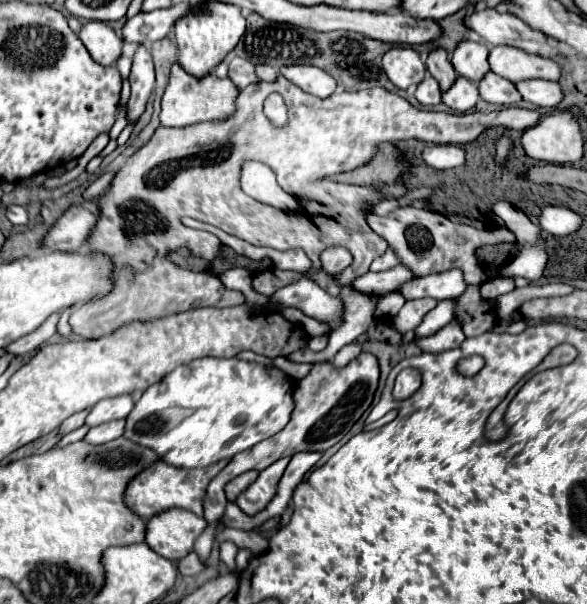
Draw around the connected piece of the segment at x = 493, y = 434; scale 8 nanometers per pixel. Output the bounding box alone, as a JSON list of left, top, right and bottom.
[485,387,517,441]

